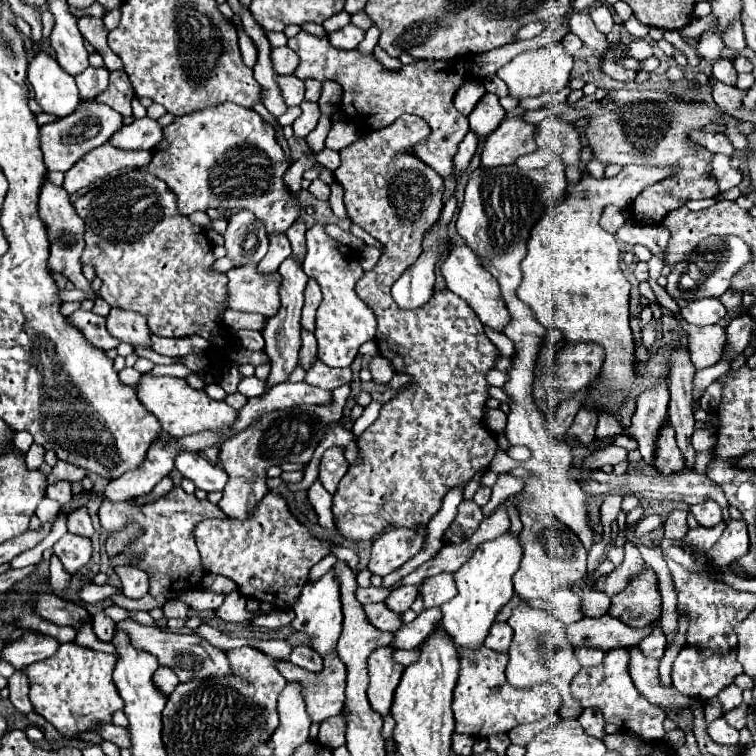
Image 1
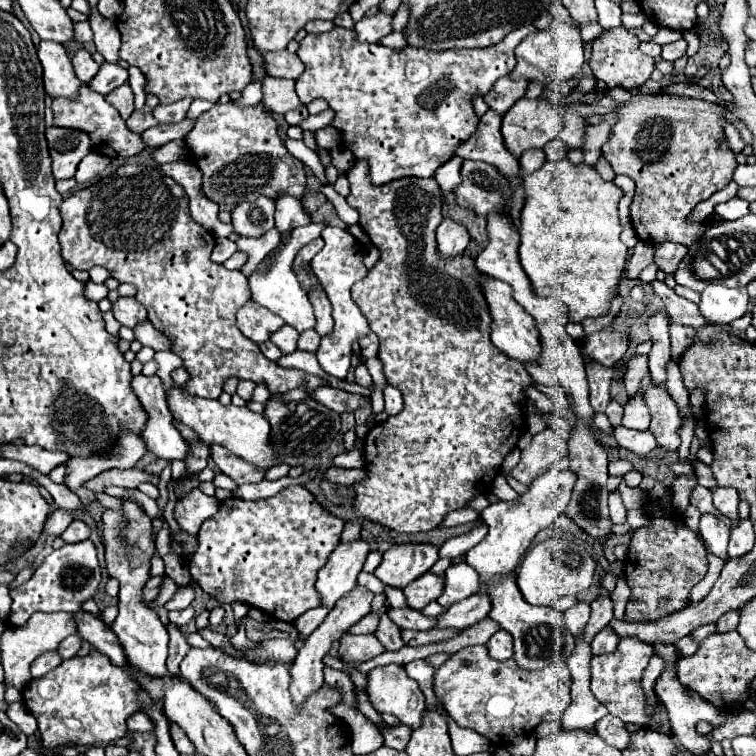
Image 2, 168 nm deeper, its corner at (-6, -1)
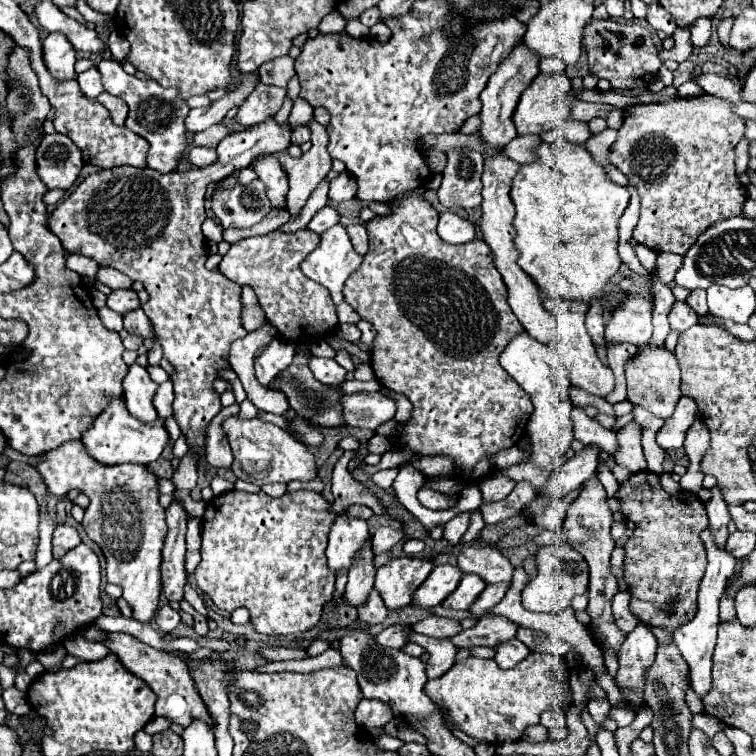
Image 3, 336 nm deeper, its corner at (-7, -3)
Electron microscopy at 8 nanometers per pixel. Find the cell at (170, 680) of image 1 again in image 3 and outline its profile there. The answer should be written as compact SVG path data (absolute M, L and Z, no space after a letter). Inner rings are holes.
M164 606L158 610L156 614L156 624L160 626L162 632L172 632L178 628L180 624L180 614L176 610L172 610L170 606Z

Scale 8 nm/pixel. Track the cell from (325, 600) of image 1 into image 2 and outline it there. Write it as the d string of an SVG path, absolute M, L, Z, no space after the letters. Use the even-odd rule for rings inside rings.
M357 538L353 542L339 542L339 546L335 546L331 558L319 570L319 578L315 584L317 592L321 594L323 606L333 608L339 598L355 588L367 554L369 544L363 538Z

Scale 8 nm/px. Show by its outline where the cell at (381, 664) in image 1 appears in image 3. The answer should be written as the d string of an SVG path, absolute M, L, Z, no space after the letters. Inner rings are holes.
M372 590L368 604L364 604L364 608L358 608L358 618L360 618L360 622L364 622L368 626L378 626L388 618L388 608L384 606L384 602L380 600L380 594L376 590Z

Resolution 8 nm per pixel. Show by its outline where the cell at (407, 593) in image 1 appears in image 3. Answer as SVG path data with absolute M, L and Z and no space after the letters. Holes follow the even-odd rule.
M450 564L434 566L430 576L414 592L412 604L422 608L432 608L442 604L444 598L454 592L456 584L460 582L460 576L462 576L462 570L458 566L450 566Z

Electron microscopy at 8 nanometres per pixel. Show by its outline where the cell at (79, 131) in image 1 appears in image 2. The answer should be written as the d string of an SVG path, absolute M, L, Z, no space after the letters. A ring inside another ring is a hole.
M51 126L45 130L45 138L49 144L55 180L73 178L81 158L91 152L89 136L71 128Z

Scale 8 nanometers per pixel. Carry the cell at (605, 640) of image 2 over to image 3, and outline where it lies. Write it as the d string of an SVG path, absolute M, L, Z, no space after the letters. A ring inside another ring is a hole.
M618 592L614 596L614 600L612 600L612 616L614 616L614 622L616 622L616 626L624 634L632 632L636 628L636 624L638 624L636 616L632 616L632 612L628 608L628 600L630 600L628 592Z

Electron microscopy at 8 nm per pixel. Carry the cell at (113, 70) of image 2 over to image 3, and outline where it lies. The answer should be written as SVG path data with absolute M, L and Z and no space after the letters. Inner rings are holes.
M102 60L98 64L98 70L102 74L102 86L104 92L120 96L130 106L130 122L126 122L126 128L140 134L150 142L148 150L148 168L158 172L172 172L176 164L186 154L186 132L184 132L184 116L190 112L184 100L176 96L174 88L160 88L154 80L138 80L136 76L130 76L124 72L122 64L114 60Z

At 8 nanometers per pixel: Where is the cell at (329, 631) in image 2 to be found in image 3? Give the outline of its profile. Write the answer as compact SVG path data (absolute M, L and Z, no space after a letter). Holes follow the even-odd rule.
M370 544L368 548L364 548L364 560L368 560L368 564L356 564L356 568L352 568L352 572L348 572L348 584L346 584L346 592L344 592L344 602L348 606L354 606L354 608L360 608L362 604L366 604L368 600L368 594L372 592L374 588L374 554L370 550Z

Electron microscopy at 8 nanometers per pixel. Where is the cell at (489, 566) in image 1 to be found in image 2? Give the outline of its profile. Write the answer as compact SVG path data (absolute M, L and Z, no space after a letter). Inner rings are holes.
M549 468L545 474L541 474L537 480L529 484L529 490L519 496L513 502L497 502L491 504L483 510L481 518L489 526L487 536L467 552L467 564L473 566L479 576L481 576L481 594L487 594L487 580L497 576L497 574L509 574L515 572L521 566L521 558L527 552L531 540L541 528L547 528L549 524L555 522L559 514L569 504L571 490L575 484L575 472L571 468L559 470L559 468Z

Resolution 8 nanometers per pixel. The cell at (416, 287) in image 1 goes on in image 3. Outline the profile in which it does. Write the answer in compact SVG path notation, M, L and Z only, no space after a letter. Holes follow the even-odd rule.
M454 212L440 214L438 236L448 244L466 244L474 240L474 226Z

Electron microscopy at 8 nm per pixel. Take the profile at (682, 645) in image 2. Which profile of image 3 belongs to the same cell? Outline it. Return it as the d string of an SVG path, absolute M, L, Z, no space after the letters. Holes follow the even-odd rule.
M708 526L706 530L700 532L700 538L704 542L706 548L706 556L708 556L708 568L706 574L702 578L700 584L700 592L698 592L698 612L692 618L692 622L682 624L680 628L676 628L676 632L672 634L674 644L678 646L682 658L686 660L688 668L690 668L690 676L692 676L692 688L696 690L698 696L704 696L708 692L710 686L710 668L712 668L712 652L714 652L714 644L716 644L716 628L718 628L718 604L720 604L720 596L724 592L724 584L726 580L734 574L734 566L736 566L736 558L732 554L728 554L726 550L716 546L716 538L712 534L712 528Z

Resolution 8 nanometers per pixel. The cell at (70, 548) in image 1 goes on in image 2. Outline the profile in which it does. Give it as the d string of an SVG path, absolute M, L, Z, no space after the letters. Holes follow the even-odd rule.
M83 540L79 544L65 544L59 550L53 550L43 564L35 570L31 580L9 592L13 604L11 614L7 618L9 626L19 628L25 626L31 614L35 612L79 612L81 604L91 600L101 582L101 570L97 560L97 550L91 540Z

